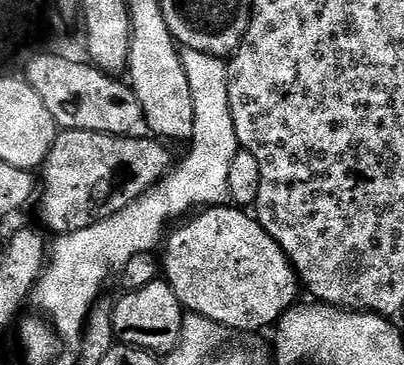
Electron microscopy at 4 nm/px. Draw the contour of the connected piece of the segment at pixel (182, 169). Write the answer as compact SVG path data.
M187 48L182 52L182 65L192 86L192 110L196 113L192 139L188 144L190 153L179 164L177 161L164 179L153 184L145 194L136 198L136 202L124 206L124 210L112 218L84 226L84 230L61 233L55 244L53 241L48 263L32 293L32 300L43 308L41 311L54 325L63 345L81 345L86 319L99 303L101 296L98 295L110 272L121 270L132 254L154 252L167 235L166 223L169 220L178 222L195 210L222 206L230 200L228 173L232 170L232 158L236 158L240 149L228 102L227 61L220 56Z

